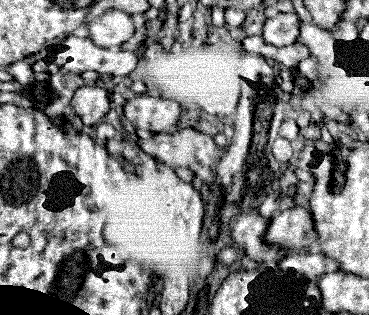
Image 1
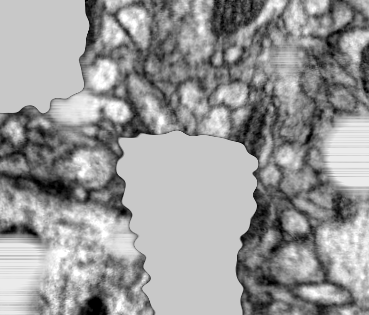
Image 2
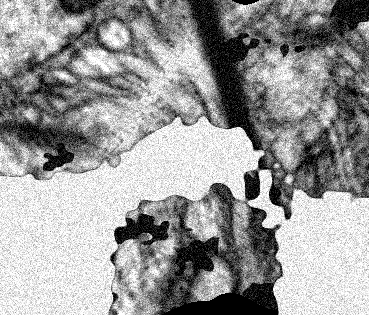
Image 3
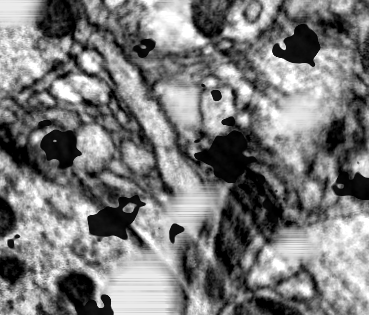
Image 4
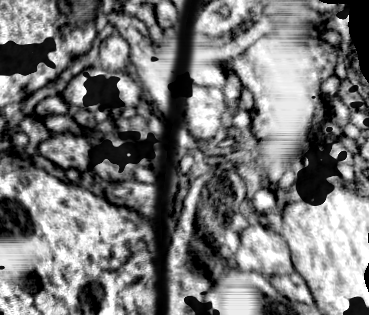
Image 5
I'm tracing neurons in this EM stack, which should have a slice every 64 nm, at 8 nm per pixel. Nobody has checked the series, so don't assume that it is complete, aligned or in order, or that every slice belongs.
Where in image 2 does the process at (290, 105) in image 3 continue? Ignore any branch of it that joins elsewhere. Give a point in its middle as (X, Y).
(289, 89)

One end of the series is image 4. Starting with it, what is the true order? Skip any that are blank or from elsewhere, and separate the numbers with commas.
4, 5, 3, 2, 1

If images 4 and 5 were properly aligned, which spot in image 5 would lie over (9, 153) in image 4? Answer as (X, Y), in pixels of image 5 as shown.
(15, 160)

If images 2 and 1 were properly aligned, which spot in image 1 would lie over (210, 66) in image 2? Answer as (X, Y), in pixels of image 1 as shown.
(211, 27)

